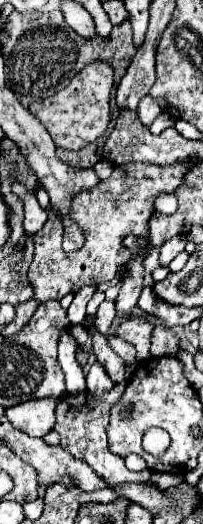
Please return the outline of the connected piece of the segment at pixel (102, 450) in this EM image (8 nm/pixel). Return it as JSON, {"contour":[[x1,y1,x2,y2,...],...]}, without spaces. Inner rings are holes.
{"contour":[[112,389,112,393,104,393,100,399,92,399,88,393,78,393,78,395,62,395,58,409,56,409,56,425,54,429,60,433,60,445,70,451,76,459,86,461,92,465,92,469,110,483,110,487,120,485,120,483,146,483,152,471,140,471,132,473,126,469,124,459,116,457,108,449,106,441,106,431,110,425,110,407,120,399,124,389]]}

